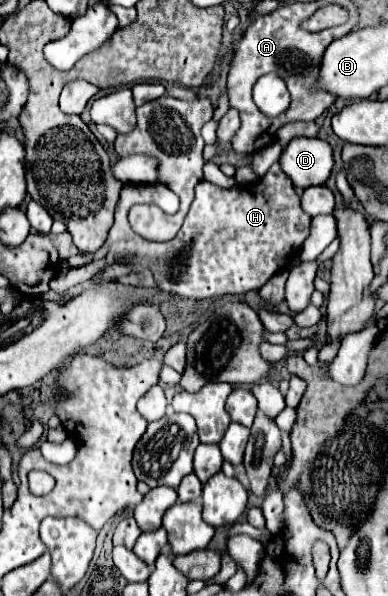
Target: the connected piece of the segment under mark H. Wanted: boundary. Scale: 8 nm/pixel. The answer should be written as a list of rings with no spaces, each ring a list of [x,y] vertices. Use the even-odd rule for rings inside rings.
[[[274,163],[256,187],[242,187],[242,191],[222,189],[210,181],[200,181],[196,185],[196,197],[190,205],[182,229],[174,239],[166,243],[148,241],[130,229],[128,211],[136,204],[155,204],[164,212],[174,214],[179,209],[179,198],[161,183],[124,185],[116,207],[116,221],[106,239],[106,245],[110,247],[106,255],[108,267],[98,273],[98,279],[120,281],[126,285],[152,285],[164,293],[176,293],[180,297],[190,297],[190,299],[210,299],[210,297],[222,297],[226,293],[242,295],[260,289],[272,275],[286,269],[284,259],[288,257],[288,253],[292,257],[308,239],[310,221],[312,221],[312,217],[304,213],[300,197],[294,191],[290,177],[280,169],[280,163]]]

